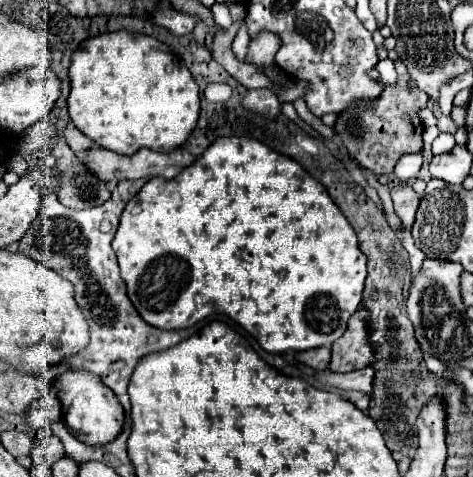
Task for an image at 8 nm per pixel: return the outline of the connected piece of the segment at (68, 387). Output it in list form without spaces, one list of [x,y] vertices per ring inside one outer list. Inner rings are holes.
[[[66,372],[56,380],[58,396],[62,396],[62,418],[66,428],[84,444],[106,446],[124,428],[124,408],[114,392],[110,392],[102,380],[94,380],[90,372]]]

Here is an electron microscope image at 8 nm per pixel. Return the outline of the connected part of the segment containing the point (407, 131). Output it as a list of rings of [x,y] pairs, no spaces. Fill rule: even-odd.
[[[396,60],[396,72],[398,72],[398,84],[396,86],[384,86],[382,96],[378,98],[378,104],[370,108],[368,104],[354,104],[354,108],[348,108],[346,112],[340,112],[340,118],[336,122],[336,134],[342,138],[348,154],[366,170],[380,174],[392,174],[396,162],[400,156],[408,152],[418,152],[422,148],[422,132],[424,126],[418,118],[418,108],[424,108],[428,102],[428,96],[424,92],[410,92],[406,88],[406,82],[410,74],[406,72],[406,66],[402,60]]]

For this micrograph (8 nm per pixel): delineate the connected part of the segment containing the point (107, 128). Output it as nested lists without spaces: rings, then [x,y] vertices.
[[[112,32],[92,38],[84,42],[84,48],[80,46],[72,54],[70,78],[72,90],[68,96],[68,112],[72,124],[90,140],[94,140],[100,148],[106,148],[110,152],[124,156],[132,156],[140,148],[172,152],[180,148],[196,128],[200,116],[198,86],[188,68],[180,64],[170,48],[156,38],[130,32]]]

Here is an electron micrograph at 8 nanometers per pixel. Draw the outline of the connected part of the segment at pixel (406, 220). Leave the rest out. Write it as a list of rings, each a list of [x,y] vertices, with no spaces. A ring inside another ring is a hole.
[[[408,182],[396,184],[390,194],[392,194],[392,200],[394,200],[394,212],[398,214],[402,224],[410,230],[412,224],[414,224],[414,214],[416,214],[420,196],[412,190],[412,186]]]

